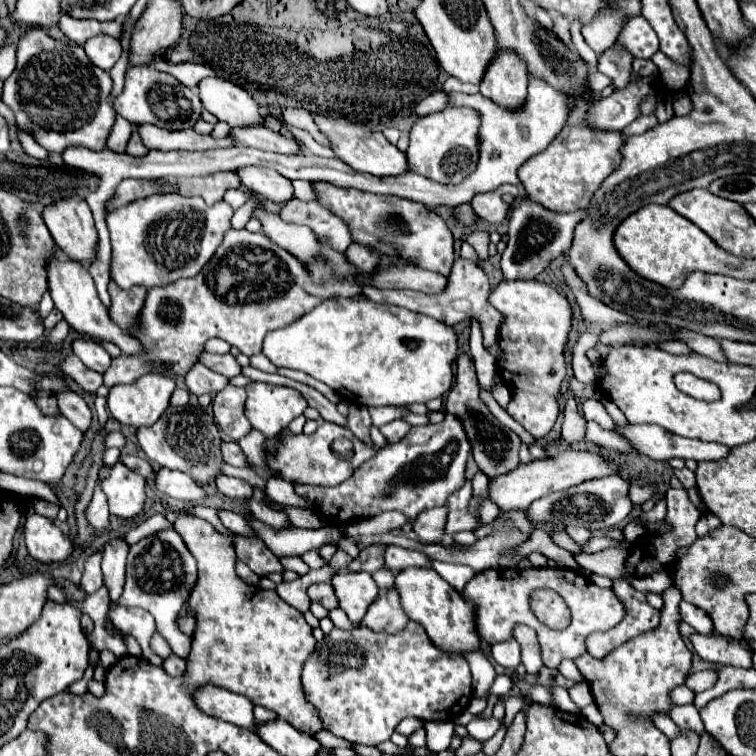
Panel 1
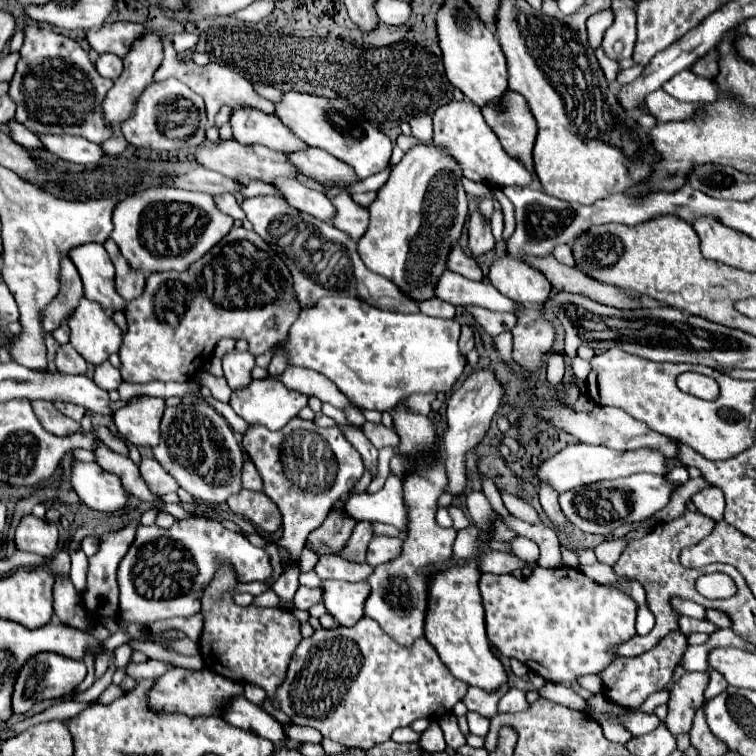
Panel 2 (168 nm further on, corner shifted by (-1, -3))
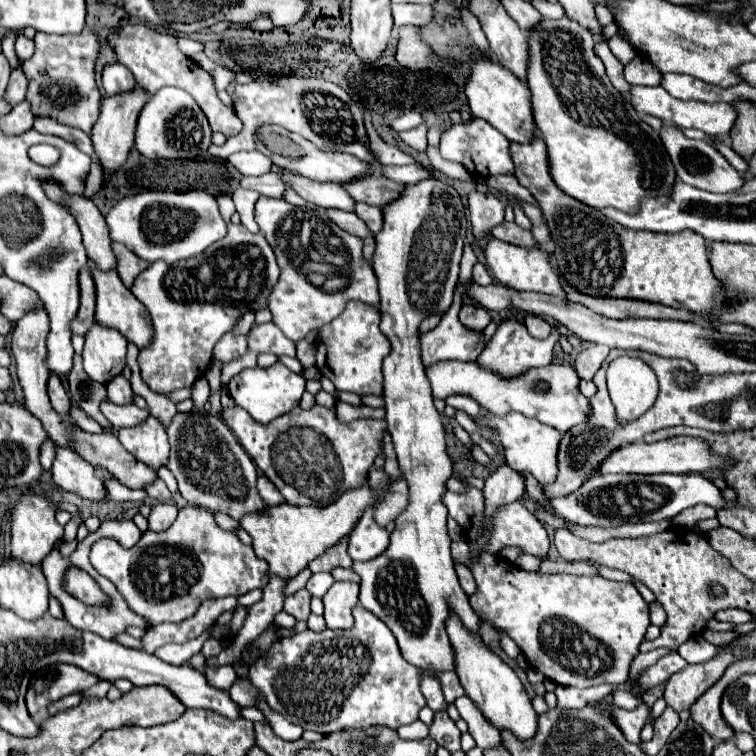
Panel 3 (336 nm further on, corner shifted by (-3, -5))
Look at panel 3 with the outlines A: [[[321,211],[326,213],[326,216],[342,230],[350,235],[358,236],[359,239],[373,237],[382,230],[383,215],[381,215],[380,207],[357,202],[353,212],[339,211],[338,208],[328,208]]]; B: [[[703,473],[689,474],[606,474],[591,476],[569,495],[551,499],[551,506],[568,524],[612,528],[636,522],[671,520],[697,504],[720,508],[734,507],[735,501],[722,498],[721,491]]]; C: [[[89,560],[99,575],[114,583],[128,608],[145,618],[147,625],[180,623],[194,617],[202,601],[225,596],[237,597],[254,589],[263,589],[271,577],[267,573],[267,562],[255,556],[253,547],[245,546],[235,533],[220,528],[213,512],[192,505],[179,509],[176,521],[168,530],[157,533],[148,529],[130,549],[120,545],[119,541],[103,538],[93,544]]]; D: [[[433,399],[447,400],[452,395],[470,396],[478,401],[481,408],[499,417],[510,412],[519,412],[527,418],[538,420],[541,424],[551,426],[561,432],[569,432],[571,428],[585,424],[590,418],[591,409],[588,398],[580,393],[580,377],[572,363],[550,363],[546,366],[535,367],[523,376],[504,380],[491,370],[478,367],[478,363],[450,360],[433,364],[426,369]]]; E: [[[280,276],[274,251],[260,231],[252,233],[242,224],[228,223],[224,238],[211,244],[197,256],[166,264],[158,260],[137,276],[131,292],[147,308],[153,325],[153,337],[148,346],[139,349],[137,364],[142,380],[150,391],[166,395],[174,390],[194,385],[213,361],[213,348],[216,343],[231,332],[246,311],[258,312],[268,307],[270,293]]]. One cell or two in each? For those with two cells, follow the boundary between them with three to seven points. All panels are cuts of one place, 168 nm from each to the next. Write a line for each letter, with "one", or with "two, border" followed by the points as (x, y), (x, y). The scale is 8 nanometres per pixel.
A: two, border (353, 213), (364, 222), (373, 234)
B: one
C: one
D: one
E: one

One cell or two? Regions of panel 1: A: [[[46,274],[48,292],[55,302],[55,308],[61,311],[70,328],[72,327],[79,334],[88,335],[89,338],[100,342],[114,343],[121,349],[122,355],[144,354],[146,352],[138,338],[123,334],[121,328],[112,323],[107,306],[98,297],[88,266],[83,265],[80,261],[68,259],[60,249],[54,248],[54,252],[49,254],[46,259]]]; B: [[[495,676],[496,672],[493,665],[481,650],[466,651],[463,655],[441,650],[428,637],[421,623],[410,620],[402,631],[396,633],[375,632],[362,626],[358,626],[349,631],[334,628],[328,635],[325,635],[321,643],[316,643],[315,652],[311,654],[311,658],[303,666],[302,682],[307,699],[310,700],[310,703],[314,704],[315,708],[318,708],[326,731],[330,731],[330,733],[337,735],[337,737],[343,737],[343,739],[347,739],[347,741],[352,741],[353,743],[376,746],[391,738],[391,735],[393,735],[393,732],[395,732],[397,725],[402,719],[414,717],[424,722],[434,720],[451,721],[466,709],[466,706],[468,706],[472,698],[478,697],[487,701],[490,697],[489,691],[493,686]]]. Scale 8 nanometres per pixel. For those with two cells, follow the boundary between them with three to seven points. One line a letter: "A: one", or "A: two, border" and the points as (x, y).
A: one
B: two, border (463, 655), (471, 674), (474, 696)

